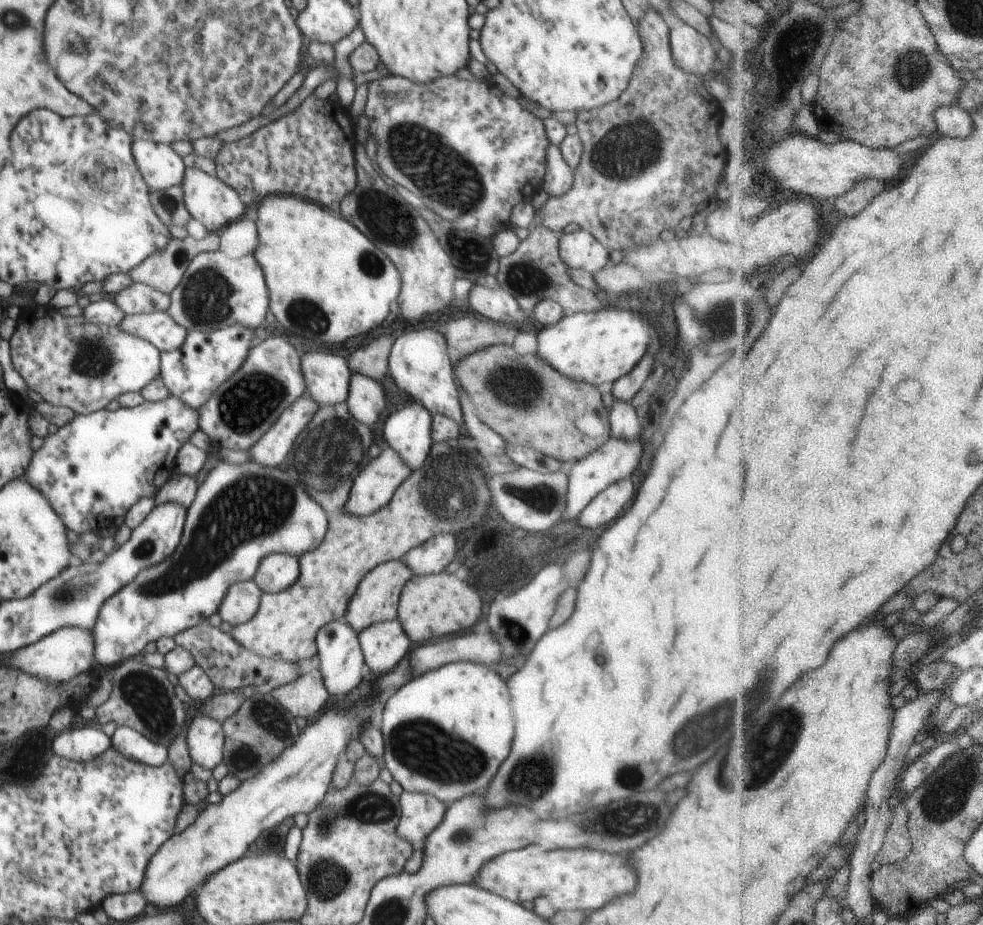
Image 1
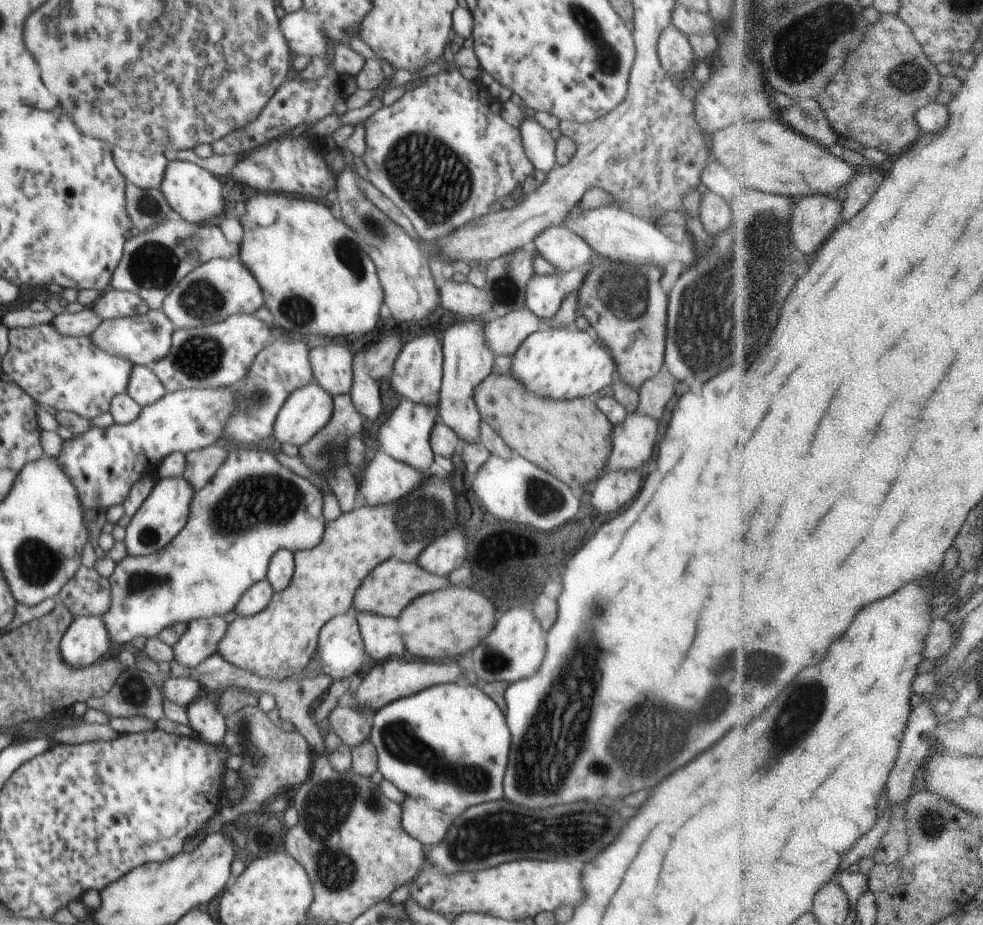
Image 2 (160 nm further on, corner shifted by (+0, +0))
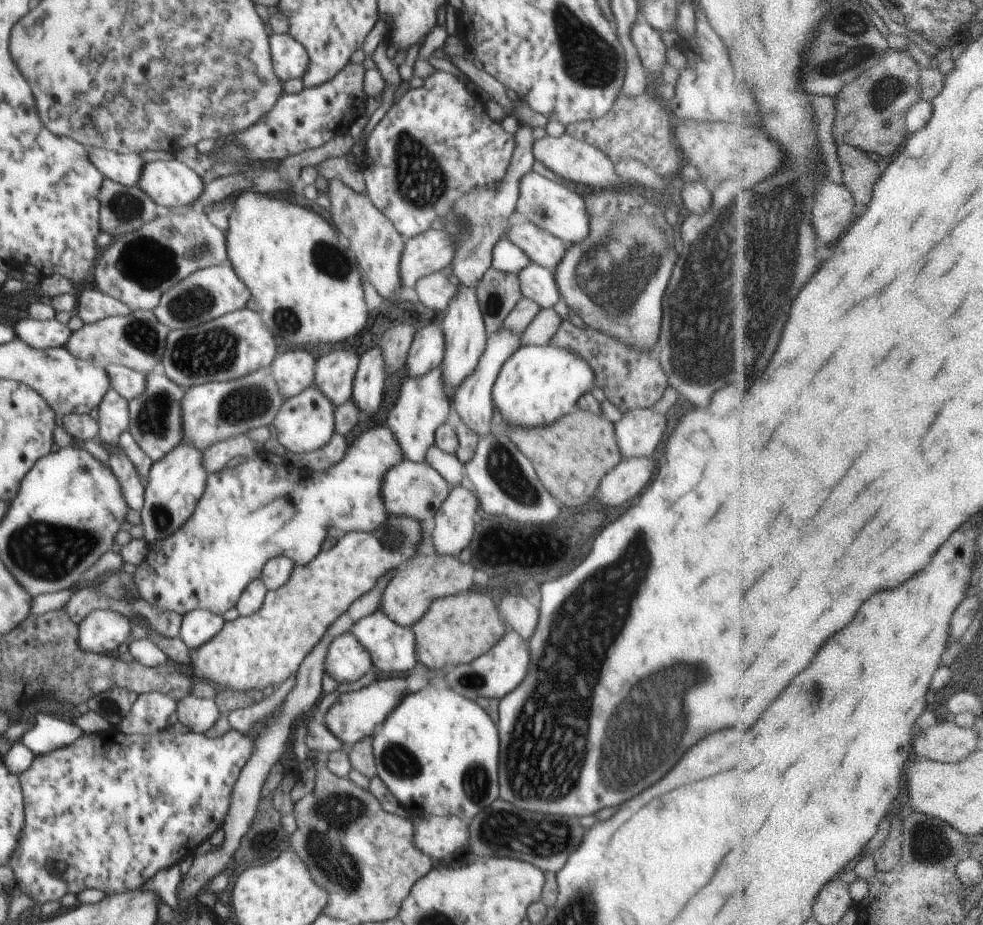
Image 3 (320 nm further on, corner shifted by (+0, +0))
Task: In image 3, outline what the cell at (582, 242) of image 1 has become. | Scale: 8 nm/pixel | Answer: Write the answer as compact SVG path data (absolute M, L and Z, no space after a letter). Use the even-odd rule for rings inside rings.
M516 212L510 217L506 232L510 242L518 246L532 263L551 270L555 269L569 247L563 240L532 224Z

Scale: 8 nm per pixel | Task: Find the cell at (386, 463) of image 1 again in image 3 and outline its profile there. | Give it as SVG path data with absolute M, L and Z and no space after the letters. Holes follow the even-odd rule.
M404 459L386 473L381 486L381 495L386 510L395 516L410 516L420 522L423 530L432 530L432 520L446 500L451 486L429 464Z

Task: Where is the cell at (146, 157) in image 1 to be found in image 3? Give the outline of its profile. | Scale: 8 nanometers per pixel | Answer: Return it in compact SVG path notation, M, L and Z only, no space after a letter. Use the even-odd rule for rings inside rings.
M92 148L88 152L90 162L105 176L115 183L136 187L146 164L137 154L116 154L102 148Z

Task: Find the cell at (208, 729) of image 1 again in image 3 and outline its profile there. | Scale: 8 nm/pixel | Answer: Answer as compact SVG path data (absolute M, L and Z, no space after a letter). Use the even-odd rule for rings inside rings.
M190 694L177 702L176 718L192 733L203 733L211 729L222 717L217 704L212 699Z

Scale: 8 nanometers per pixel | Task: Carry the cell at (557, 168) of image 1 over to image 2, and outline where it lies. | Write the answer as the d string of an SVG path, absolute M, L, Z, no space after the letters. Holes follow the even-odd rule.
M523 106L522 109L526 116L519 132L527 158L535 170L542 171L546 176L556 166L554 138L535 120L533 112Z

